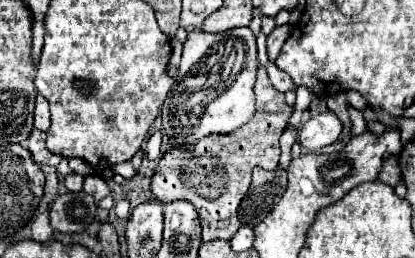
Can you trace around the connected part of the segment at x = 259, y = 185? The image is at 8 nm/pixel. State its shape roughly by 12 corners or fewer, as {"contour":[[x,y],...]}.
{"contour":[[255,168],[239,206],[241,224],[255,228],[283,196],[287,174]]}

